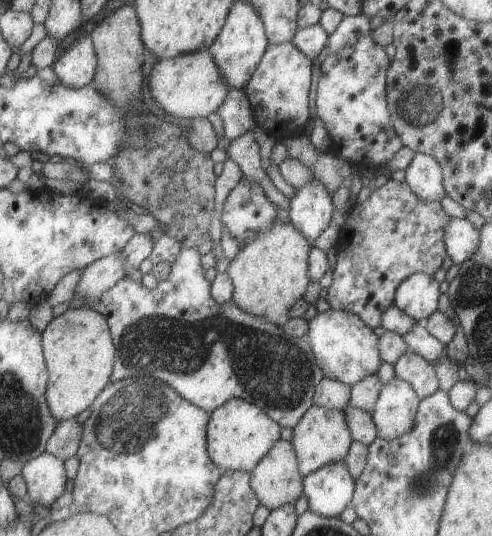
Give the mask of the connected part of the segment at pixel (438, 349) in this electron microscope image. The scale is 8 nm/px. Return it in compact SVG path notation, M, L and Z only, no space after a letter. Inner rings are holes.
M416 322L413 329L402 337L411 352L418 354L432 365L446 356L446 345L429 334L423 323Z

